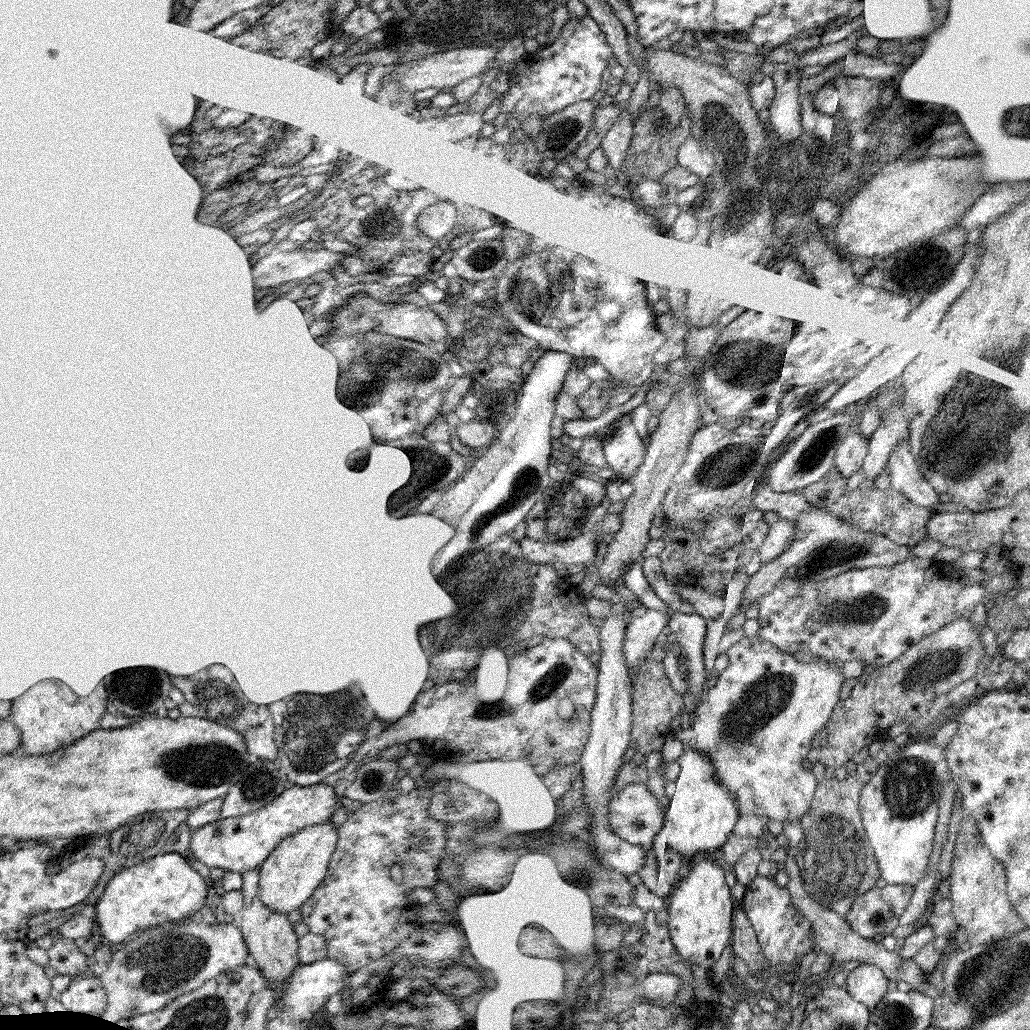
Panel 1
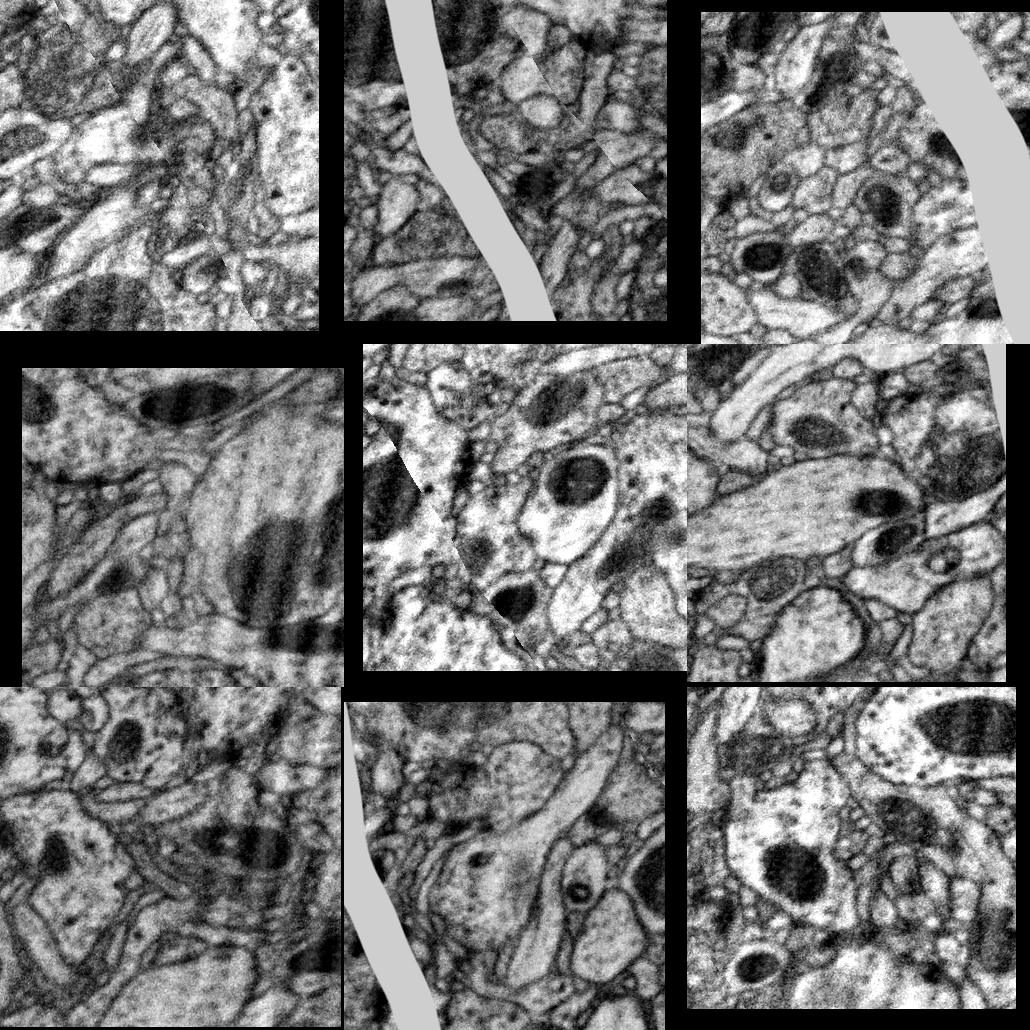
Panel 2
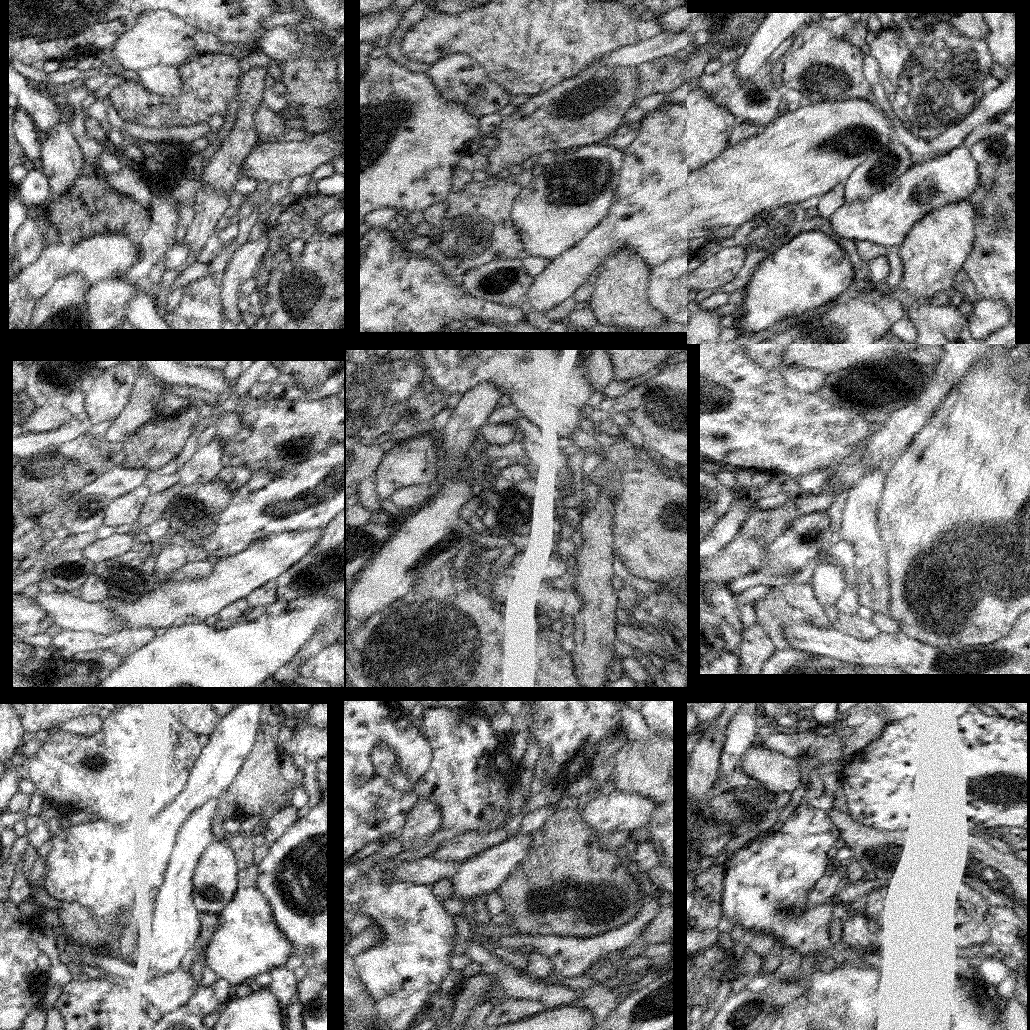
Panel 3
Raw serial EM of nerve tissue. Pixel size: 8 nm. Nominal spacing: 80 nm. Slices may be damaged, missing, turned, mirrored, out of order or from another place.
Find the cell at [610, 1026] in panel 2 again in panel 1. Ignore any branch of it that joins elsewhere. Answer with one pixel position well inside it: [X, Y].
[701, 921]

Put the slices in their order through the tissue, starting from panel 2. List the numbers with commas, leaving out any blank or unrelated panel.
2, 3, 1

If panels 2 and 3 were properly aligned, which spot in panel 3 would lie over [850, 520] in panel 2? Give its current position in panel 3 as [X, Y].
[840, 160]

